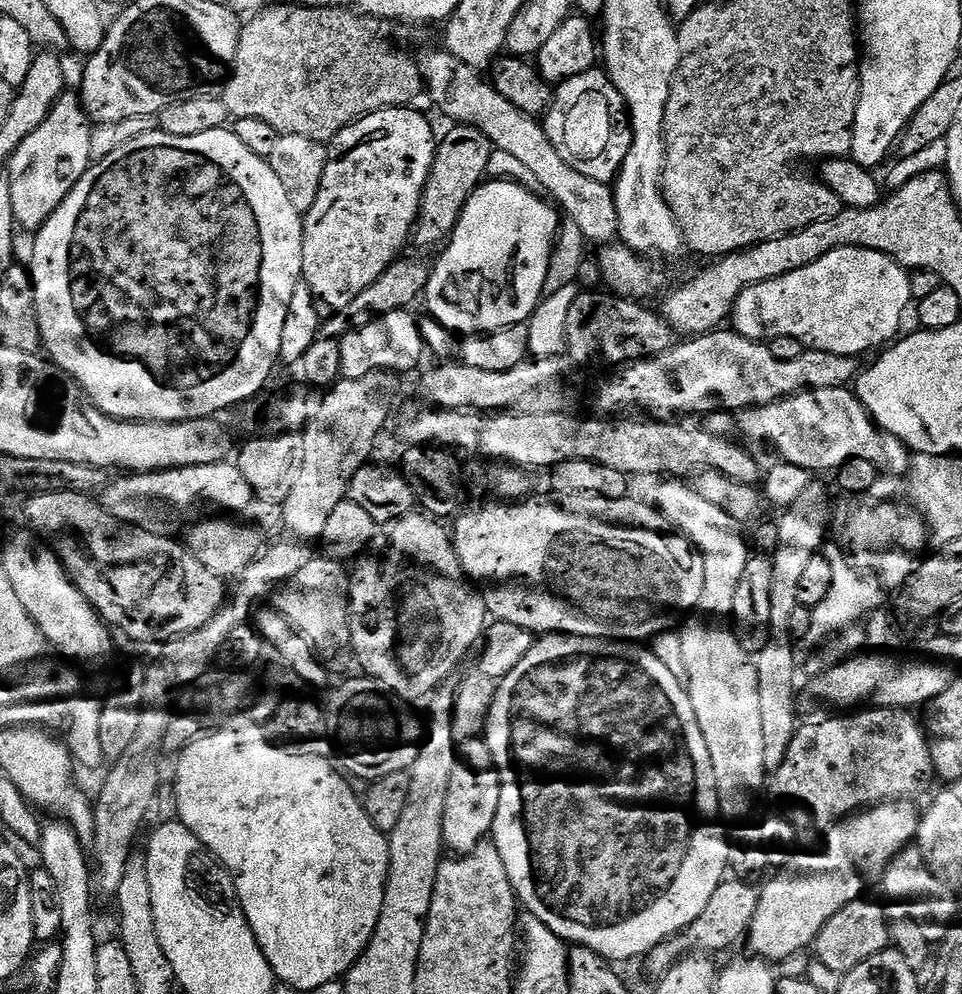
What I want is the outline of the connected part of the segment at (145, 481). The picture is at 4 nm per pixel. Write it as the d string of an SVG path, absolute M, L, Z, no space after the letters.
M232 462L218 464L195 464L185 468L165 468L162 472L138 472L135 474L120 474L109 479L99 493L100 505L116 520L124 524L133 524L136 528L146 530L150 534L175 533L175 528L183 529L197 520L211 517L213 514L235 514L250 506L254 493L250 482L242 478L242 470Z

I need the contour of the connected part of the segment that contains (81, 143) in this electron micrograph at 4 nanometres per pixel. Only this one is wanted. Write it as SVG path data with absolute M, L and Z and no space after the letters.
M68 94L57 100L46 122L42 122L12 155L6 186L10 190L10 202L14 202L14 218L21 229L39 230L90 166L90 117L83 103L72 96Z

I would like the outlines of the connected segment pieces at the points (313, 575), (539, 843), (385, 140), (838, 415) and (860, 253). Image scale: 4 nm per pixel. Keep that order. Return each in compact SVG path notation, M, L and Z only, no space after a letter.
M313 558L298 574L294 574L290 579L280 585L274 596L274 607L290 621L300 631L303 636L310 641L316 649L316 655L325 662L336 660L345 651L346 653L352 646L352 631L350 630L350 618L348 617L348 590L350 587L350 576L346 571L345 565L335 558L320 560Z
M541 635L533 643L530 654L526 654L526 658L522 658L522 662L518 662L518 666L514 666L514 670L510 670L510 674L506 674L506 678L499 681L496 697L493 700L493 706L488 716L486 743L490 754L494 758L496 768L500 771L498 814L496 815L491 835L494 837L498 854L502 854L502 862L506 866L506 874L510 878L512 889L516 892L517 901L523 907L524 904L528 907L526 909L527 915L538 918L538 922L542 922L550 930L554 930L554 934L558 934L558 938L569 945L589 948L597 952L599 956L603 956L605 960L617 962L616 960L636 960L639 956L640 959L647 957L648 953L657 948L661 942L669 940L672 936L680 935L684 929L690 926L690 922L694 922L694 918L698 918L698 914L702 914L702 910L706 910L706 902L710 902L710 897L713 896L714 890L718 890L718 886L724 881L726 873L729 871L729 837L726 832L724 836L719 822L716 821L716 816L719 817L721 815L721 810L718 790L714 782L714 766L710 766L710 750L706 750L706 738L702 738L702 726L698 726L698 718L694 718L694 706L688 697L687 687L678 678L674 678L674 674L670 674L670 669L664 663L658 662L658 658L647 647L633 646L628 642L592 640L588 636Z
M405 106L372 112L343 128L328 144L328 161L318 198L314 198L314 206L303 213L302 284L310 290L321 313L333 314L350 305L358 294L362 294L395 263L404 252L404 243L407 240L409 243L413 235L438 143L431 122L416 110Z
M851 387L814 388L760 408L749 408L739 417L738 428L752 440L773 444L783 463L802 466L813 474L838 470L850 458L866 458L881 473L902 476L910 463L907 445L872 421Z
M839 248L818 258L810 266L744 288L732 308L730 324L738 334L751 340L767 342L779 336L798 338L805 349L814 352L860 358L863 352L879 349L897 339L896 331L904 320L904 311L908 304L910 308L913 303L910 284L909 273L886 254L869 248Z

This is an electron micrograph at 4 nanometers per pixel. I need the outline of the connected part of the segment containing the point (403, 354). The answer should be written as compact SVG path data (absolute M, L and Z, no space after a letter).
M408 310L386 313L369 325L341 336L339 339L342 350L341 377L353 380L371 372L387 371L401 374L400 372L408 372L411 368L418 367L420 359L426 356L426 349L417 317L412 317L410 313L412 312Z

